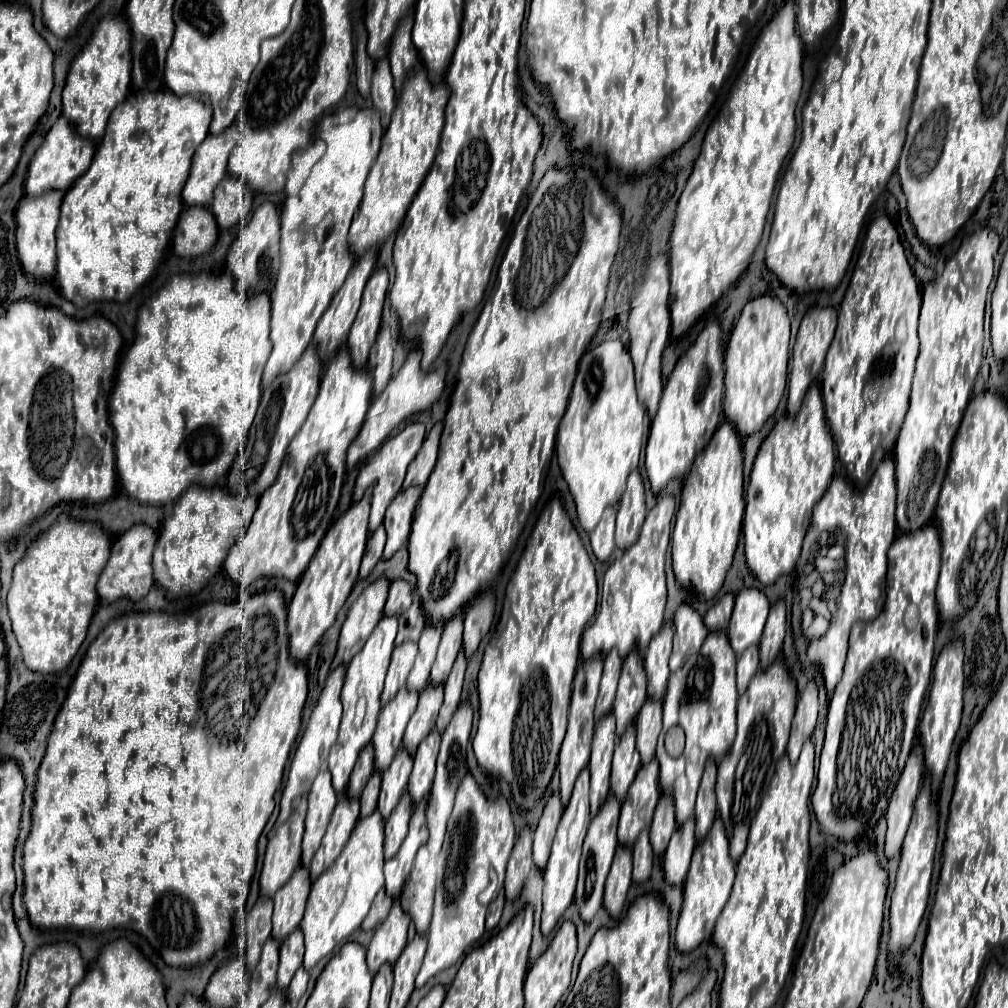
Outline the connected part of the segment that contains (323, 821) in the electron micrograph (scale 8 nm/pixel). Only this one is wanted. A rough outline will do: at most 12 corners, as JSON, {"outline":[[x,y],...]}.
{"outline":[[329,770],[309,794],[301,866],[309,868],[327,830],[337,794]]}

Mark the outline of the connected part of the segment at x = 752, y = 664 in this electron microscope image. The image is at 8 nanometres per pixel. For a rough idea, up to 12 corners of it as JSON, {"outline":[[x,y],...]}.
{"outline":[[759,648],[737,660],[737,688],[743,694],[759,668]]}

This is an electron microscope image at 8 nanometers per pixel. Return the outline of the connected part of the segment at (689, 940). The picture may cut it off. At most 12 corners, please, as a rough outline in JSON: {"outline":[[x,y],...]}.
{"outline":[[721,818],[695,848],[675,932],[681,954],[711,938],[735,864]]}

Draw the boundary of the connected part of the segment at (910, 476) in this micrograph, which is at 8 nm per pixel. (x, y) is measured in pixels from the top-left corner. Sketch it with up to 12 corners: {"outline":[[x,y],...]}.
{"outline":[[999,236],[963,240],[923,290],[897,526],[935,510],[981,366]]}

